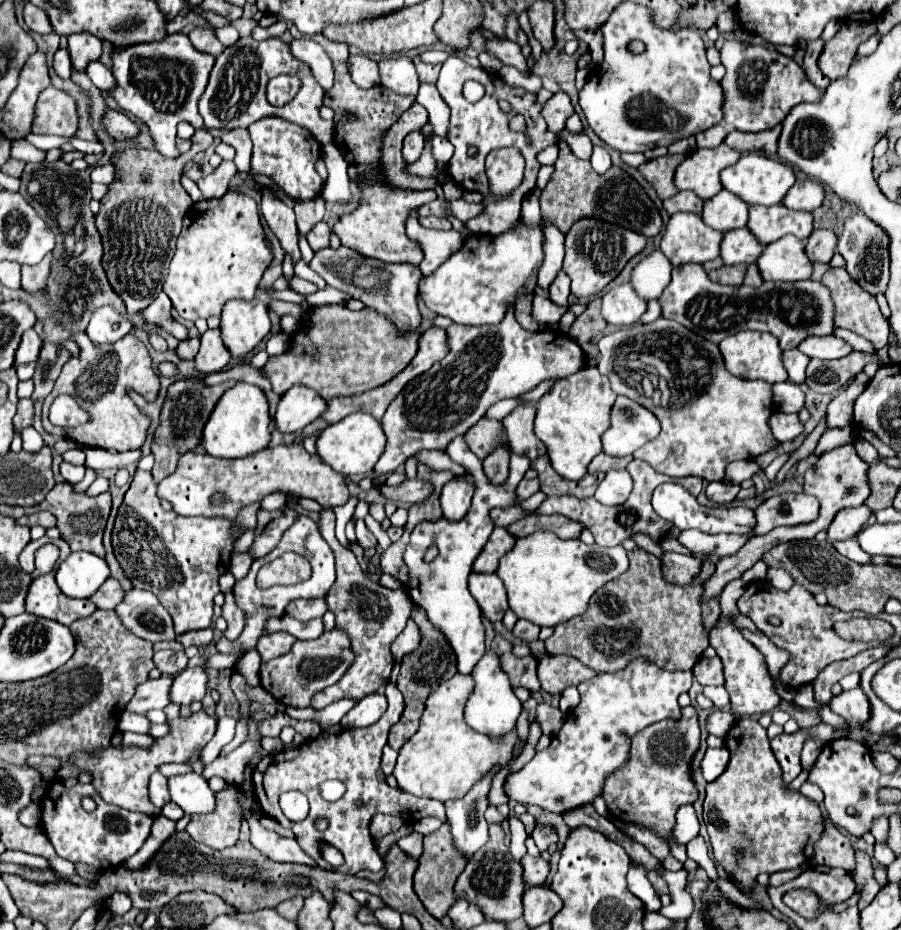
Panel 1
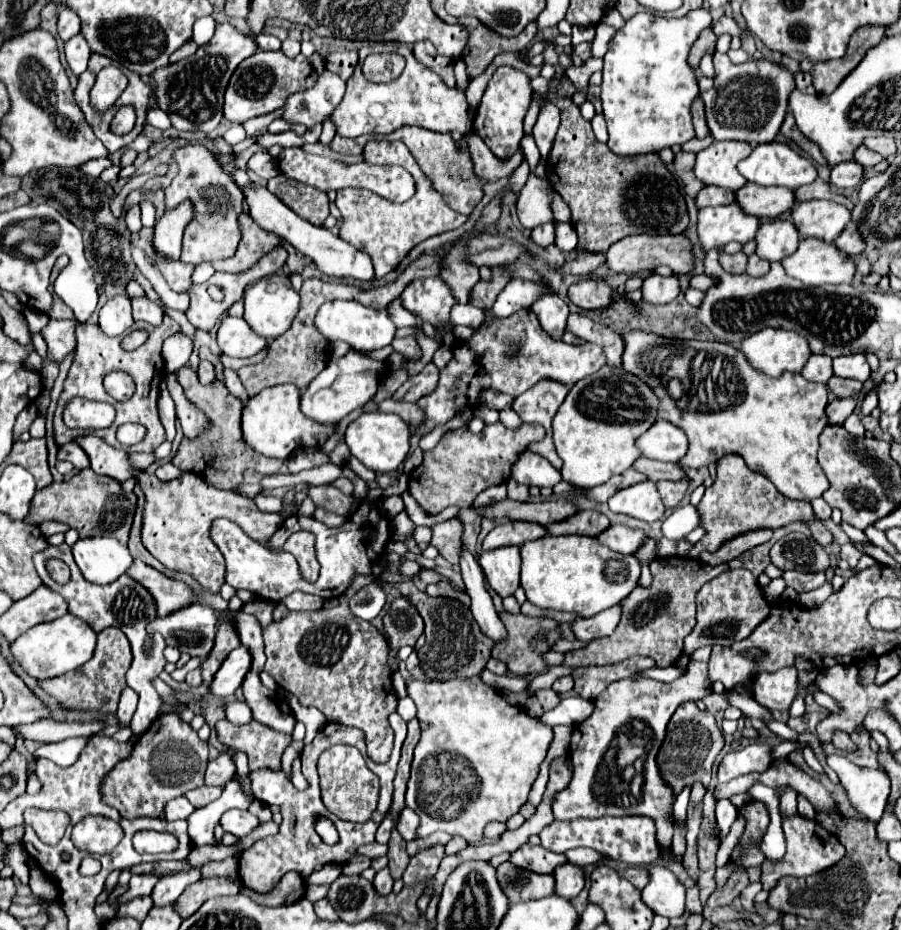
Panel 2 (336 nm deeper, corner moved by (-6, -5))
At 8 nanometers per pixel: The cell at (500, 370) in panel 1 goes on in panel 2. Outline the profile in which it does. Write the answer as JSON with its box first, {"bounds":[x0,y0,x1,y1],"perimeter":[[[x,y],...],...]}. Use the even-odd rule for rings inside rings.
{"bounds":[409,309,605,437],"perimeter":[[[485,309],[483,325],[469,339],[459,341],[451,353],[453,357],[441,369],[435,391],[417,401],[417,407],[425,413],[425,417],[421,425],[409,425],[411,435],[423,437],[437,425],[445,425],[457,413],[479,407],[481,393],[487,389],[517,397],[519,393],[531,389],[531,385],[545,379],[573,387],[575,381],[593,375],[605,365],[603,349],[593,343],[567,345],[553,341],[541,329],[531,309],[521,309],[509,317],[495,317],[491,309]],[[465,401],[469,407],[465,407]]]}

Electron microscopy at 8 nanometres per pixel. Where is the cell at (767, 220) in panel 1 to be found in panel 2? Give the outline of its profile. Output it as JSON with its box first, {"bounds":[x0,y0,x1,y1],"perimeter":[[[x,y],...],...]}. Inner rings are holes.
{"bounds":[791,201,851,243],"perimeter":[[[805,201],[793,207],[791,217],[803,239],[817,237],[831,243],[849,223],[851,213],[833,201]]]}

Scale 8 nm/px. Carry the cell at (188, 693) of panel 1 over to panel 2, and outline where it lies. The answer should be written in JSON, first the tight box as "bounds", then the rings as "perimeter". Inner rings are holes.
{"bounds":[209,647,251,697],"perimeter":[[[237,647],[229,653],[229,657],[223,661],[219,671],[215,673],[209,693],[215,697],[229,697],[235,693],[235,689],[241,685],[245,673],[249,671],[251,655],[245,647]]]}

